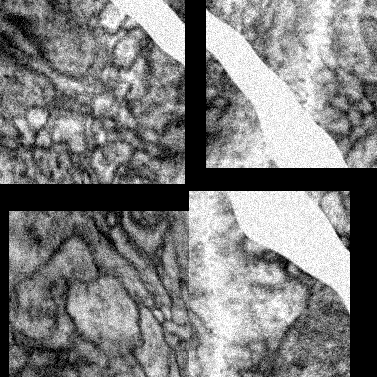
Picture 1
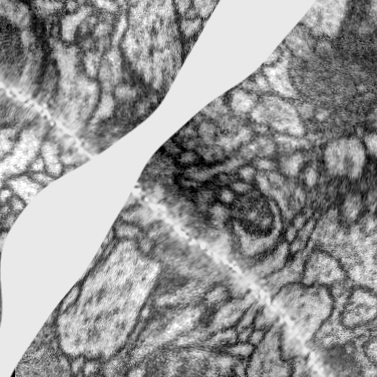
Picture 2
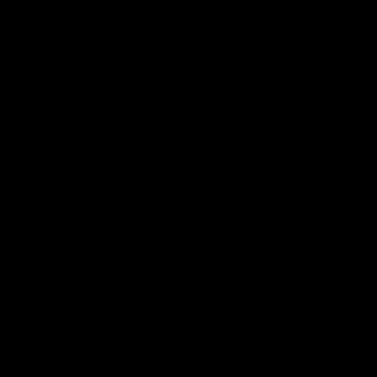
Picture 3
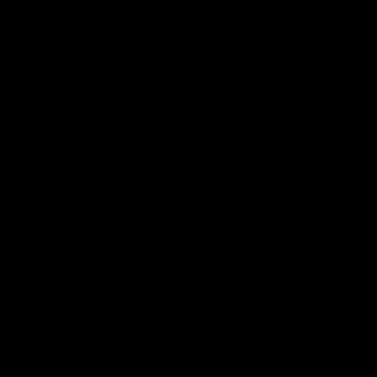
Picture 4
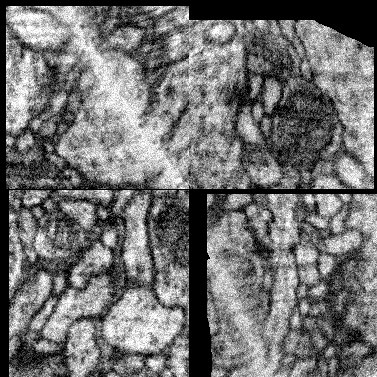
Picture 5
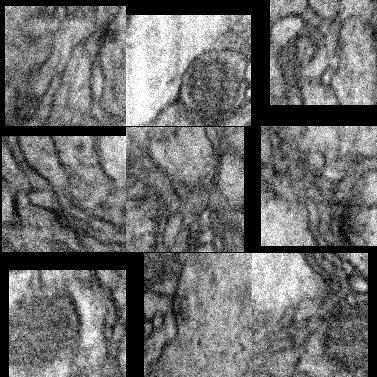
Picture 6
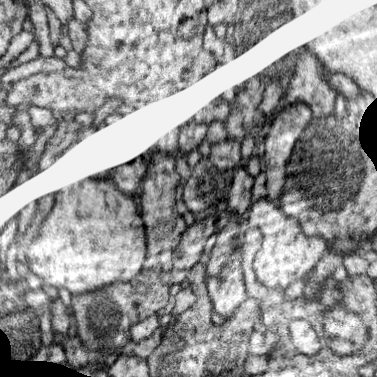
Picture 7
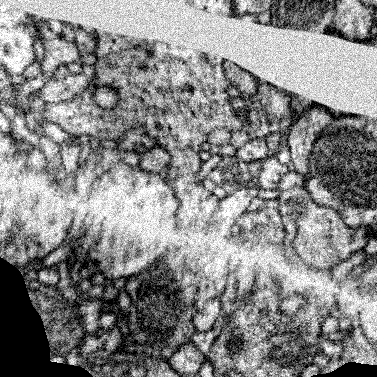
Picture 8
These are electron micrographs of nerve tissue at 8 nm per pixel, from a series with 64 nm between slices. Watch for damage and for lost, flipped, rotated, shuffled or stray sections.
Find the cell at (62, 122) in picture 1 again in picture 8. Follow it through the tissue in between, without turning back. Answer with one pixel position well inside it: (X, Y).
(354, 21)

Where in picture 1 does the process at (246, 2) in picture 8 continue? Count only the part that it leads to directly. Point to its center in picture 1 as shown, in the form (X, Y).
(111, 19)

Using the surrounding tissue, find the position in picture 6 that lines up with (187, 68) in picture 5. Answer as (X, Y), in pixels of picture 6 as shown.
(348, 89)

